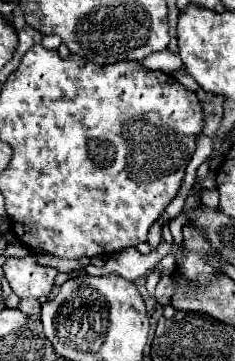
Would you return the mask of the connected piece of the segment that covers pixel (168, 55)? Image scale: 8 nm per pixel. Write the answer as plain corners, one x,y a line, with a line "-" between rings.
169,50
165,52
153,52
151,56
147,56
143,62
141,62
143,68
147,70
159,70
159,72
165,72
165,74
173,74
177,68
181,68
181,58

